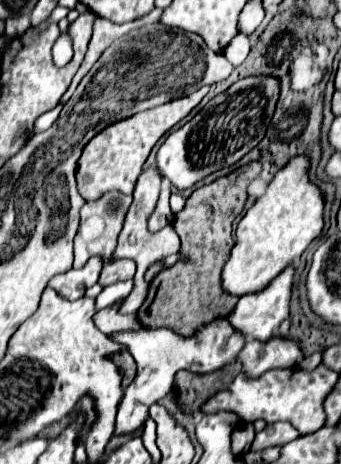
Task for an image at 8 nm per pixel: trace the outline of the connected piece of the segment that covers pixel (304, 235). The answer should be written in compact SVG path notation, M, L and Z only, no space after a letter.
M308 158L290 160L268 184L266 192L244 214L236 228L236 244L222 268L222 288L232 296L264 290L282 270L294 264L322 232L322 192L308 180Z

